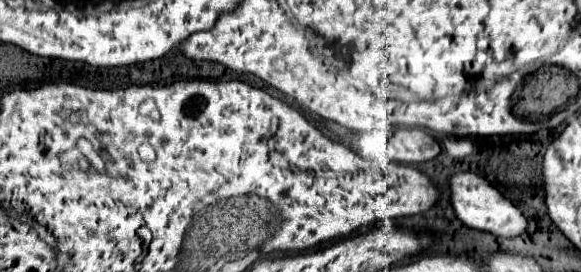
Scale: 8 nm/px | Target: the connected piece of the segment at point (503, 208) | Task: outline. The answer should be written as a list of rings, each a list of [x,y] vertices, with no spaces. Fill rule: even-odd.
[[[459,172],[449,178],[451,188],[451,204],[455,208],[457,218],[469,226],[483,232],[491,232],[501,238],[517,238],[527,228],[527,218],[519,208],[515,208],[497,188],[493,188],[485,178],[471,174],[471,172]]]

